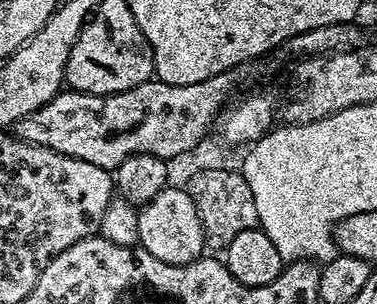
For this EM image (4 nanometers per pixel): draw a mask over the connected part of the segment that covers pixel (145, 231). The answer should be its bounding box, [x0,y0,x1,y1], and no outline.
[138,185,207,265]

